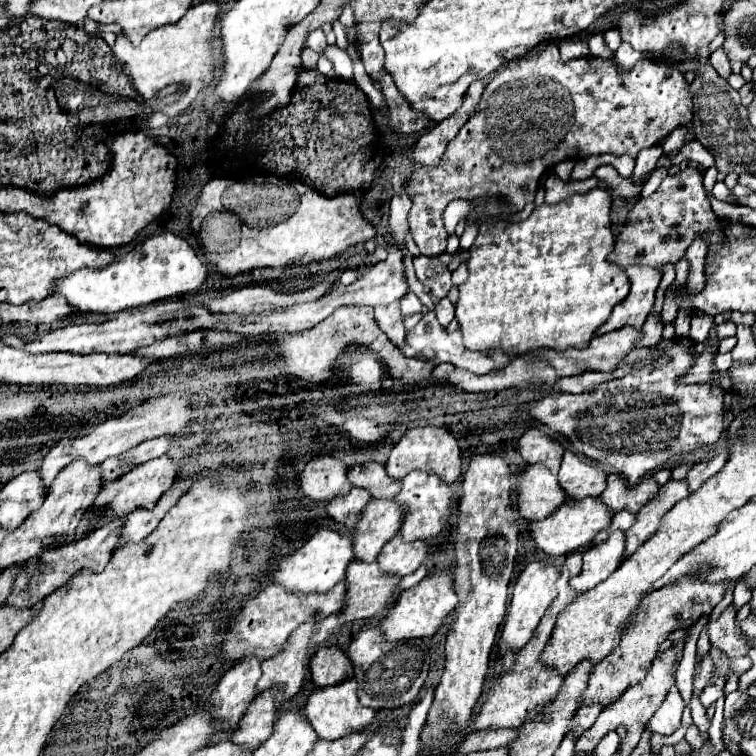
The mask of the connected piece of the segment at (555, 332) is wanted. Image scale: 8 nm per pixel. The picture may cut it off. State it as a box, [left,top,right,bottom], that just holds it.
[458,187,630,355]

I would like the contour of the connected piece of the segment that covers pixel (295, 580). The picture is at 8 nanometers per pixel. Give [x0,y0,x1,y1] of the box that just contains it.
[274,527,354,593]

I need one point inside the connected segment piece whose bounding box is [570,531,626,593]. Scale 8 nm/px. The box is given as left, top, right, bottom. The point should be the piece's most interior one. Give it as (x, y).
(602, 559)

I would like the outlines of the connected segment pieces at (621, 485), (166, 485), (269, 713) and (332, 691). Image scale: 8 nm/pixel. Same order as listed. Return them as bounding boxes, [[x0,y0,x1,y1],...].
[[600,475,660,511],[94,455,178,517],[232,687,282,749],[304,679,376,741]]

